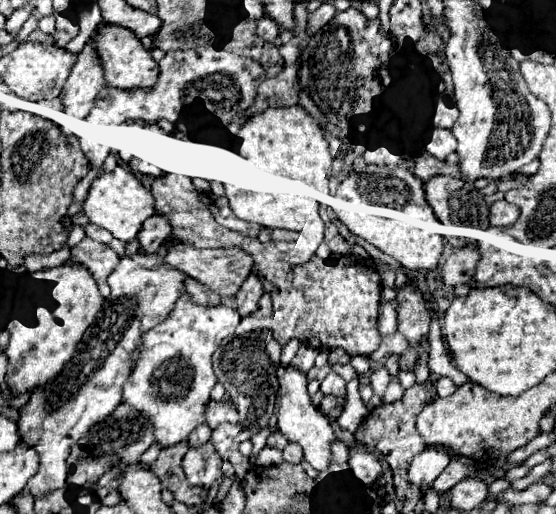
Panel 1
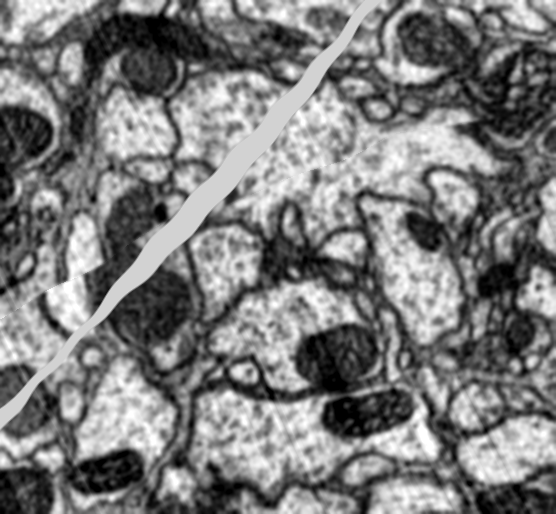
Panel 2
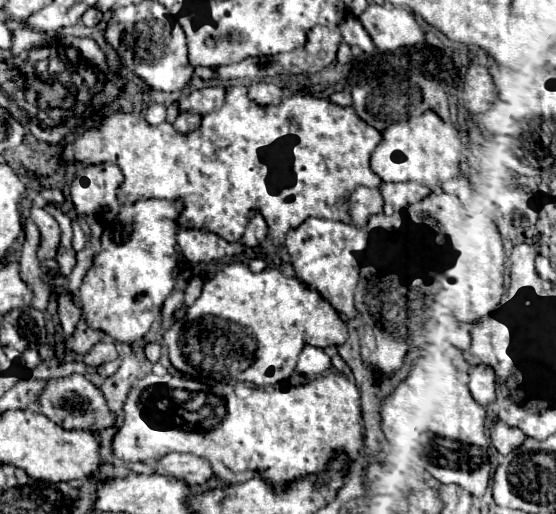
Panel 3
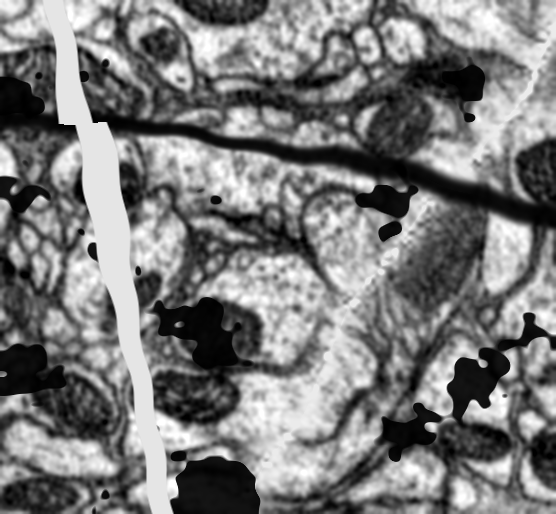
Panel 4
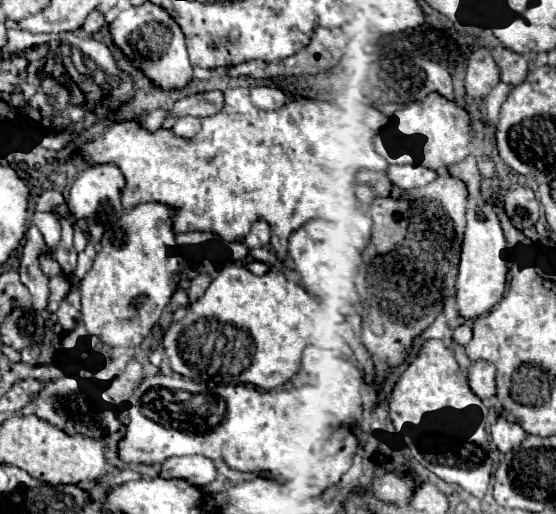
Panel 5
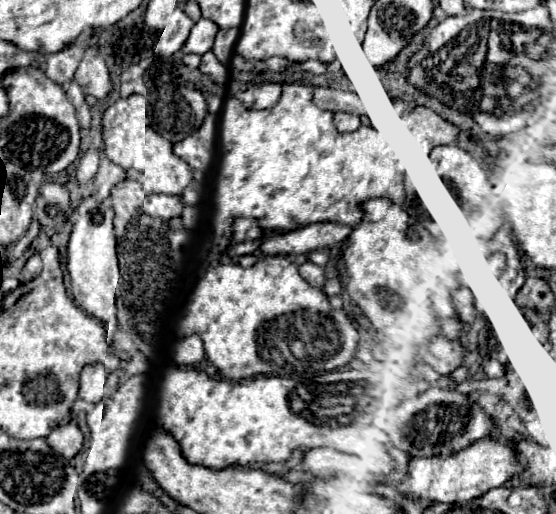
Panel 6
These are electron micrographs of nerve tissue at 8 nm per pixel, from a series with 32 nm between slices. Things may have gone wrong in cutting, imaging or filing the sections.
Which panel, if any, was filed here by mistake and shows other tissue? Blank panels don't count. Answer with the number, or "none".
1

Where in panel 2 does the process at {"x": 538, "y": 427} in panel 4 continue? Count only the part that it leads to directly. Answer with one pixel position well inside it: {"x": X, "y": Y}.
{"x": 50, "y": 459}

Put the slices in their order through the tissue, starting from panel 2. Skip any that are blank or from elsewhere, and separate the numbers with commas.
2, 3, 5, 6, 4

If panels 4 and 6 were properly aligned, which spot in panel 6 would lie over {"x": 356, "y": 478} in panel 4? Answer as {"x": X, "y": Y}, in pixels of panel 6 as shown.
{"x": 170, "y": 500}

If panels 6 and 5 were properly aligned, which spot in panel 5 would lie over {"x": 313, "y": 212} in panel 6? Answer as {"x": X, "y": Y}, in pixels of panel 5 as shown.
{"x": 209, "y": 219}

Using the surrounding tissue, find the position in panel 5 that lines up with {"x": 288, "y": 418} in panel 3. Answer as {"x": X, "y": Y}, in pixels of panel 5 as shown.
{"x": 292, "y": 421}

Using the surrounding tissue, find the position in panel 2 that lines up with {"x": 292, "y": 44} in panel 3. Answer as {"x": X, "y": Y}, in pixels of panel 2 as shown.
{"x": 251, "y": 14}

